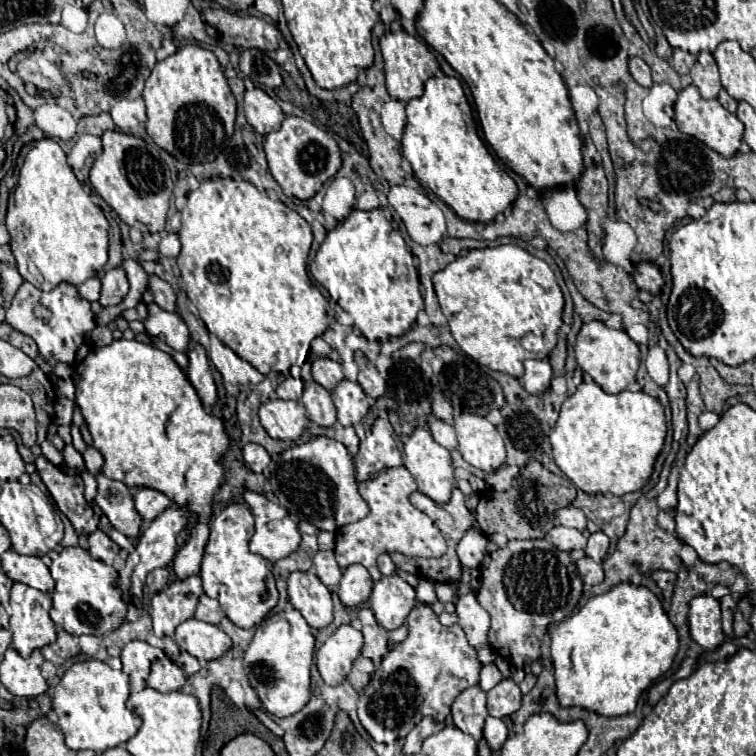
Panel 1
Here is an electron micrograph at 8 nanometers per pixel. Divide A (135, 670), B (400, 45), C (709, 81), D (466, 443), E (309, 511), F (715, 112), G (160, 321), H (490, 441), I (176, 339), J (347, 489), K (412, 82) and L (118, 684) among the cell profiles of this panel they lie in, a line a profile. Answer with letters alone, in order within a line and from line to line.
A
B K
C
D H
E J
F
G I
L

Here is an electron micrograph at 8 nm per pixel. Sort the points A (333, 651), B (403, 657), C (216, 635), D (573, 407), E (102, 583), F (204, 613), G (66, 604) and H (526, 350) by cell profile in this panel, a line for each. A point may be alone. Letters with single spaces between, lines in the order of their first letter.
A
B
C
D
E G
F
H

